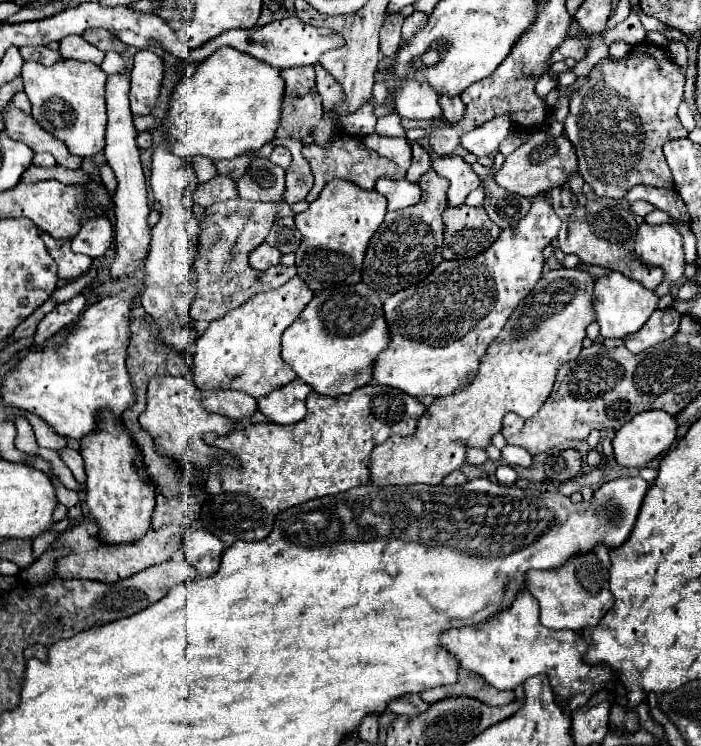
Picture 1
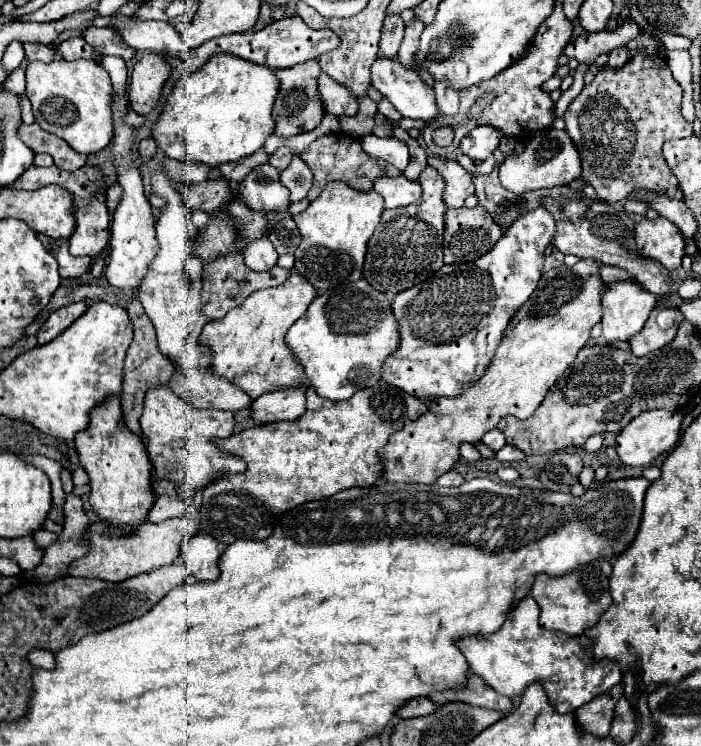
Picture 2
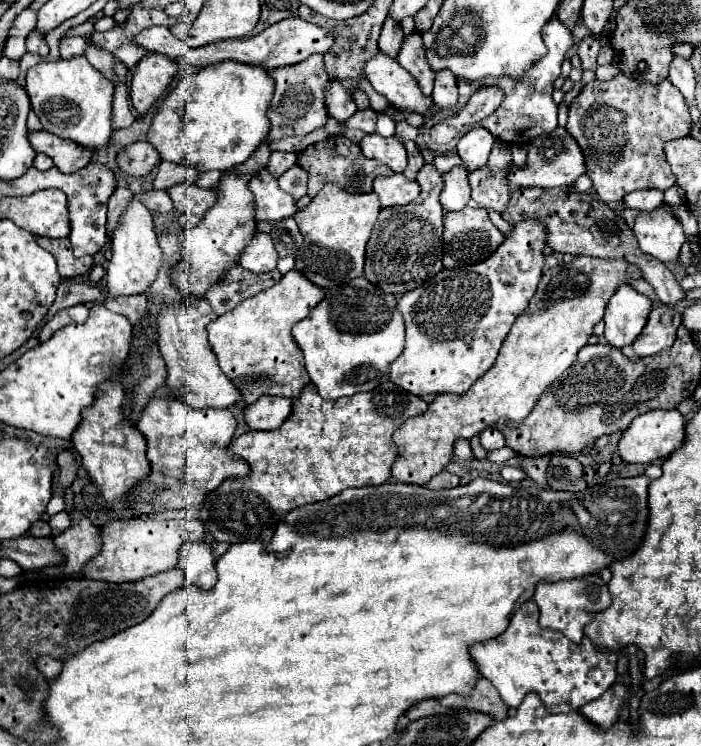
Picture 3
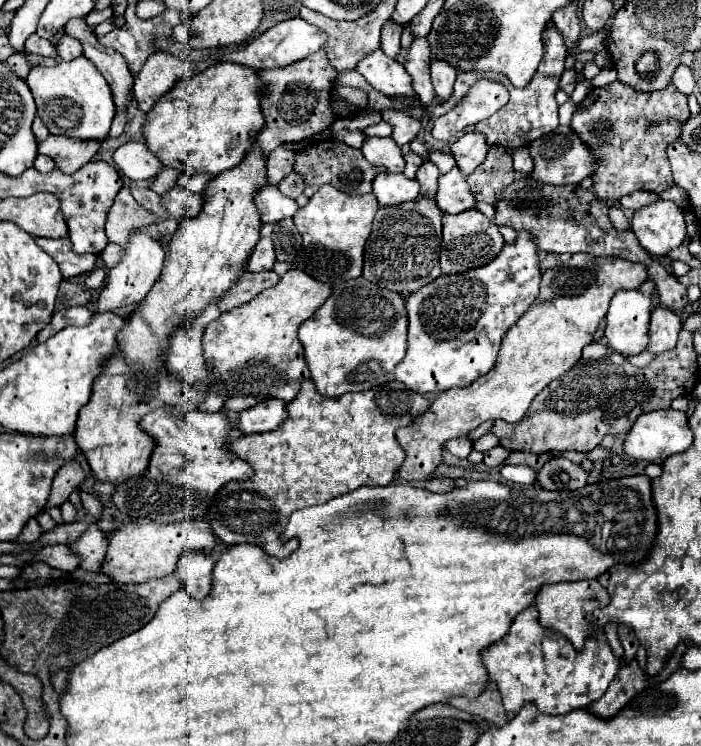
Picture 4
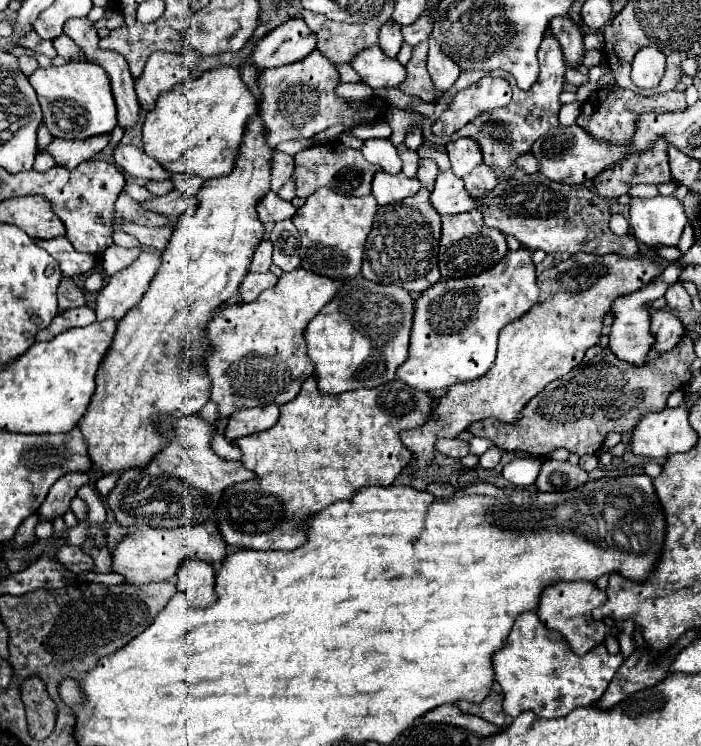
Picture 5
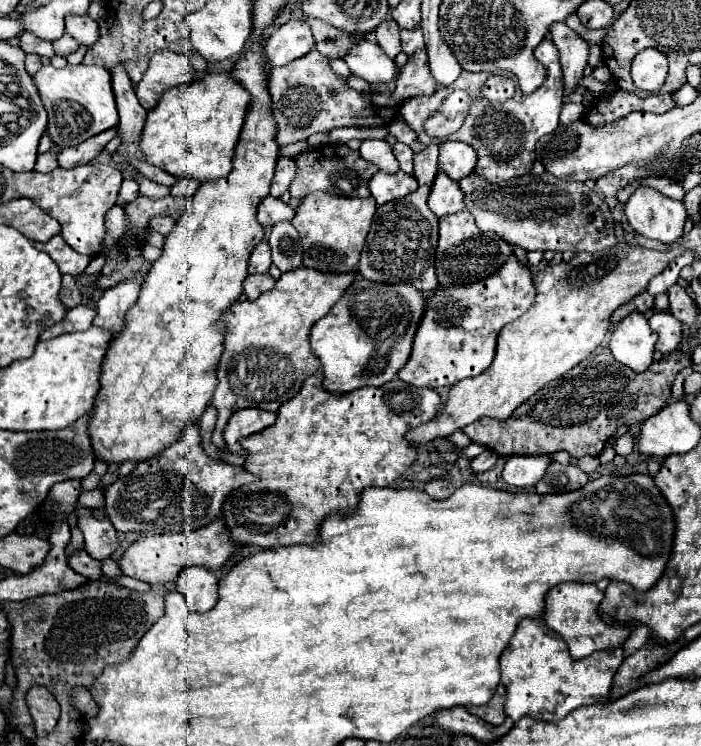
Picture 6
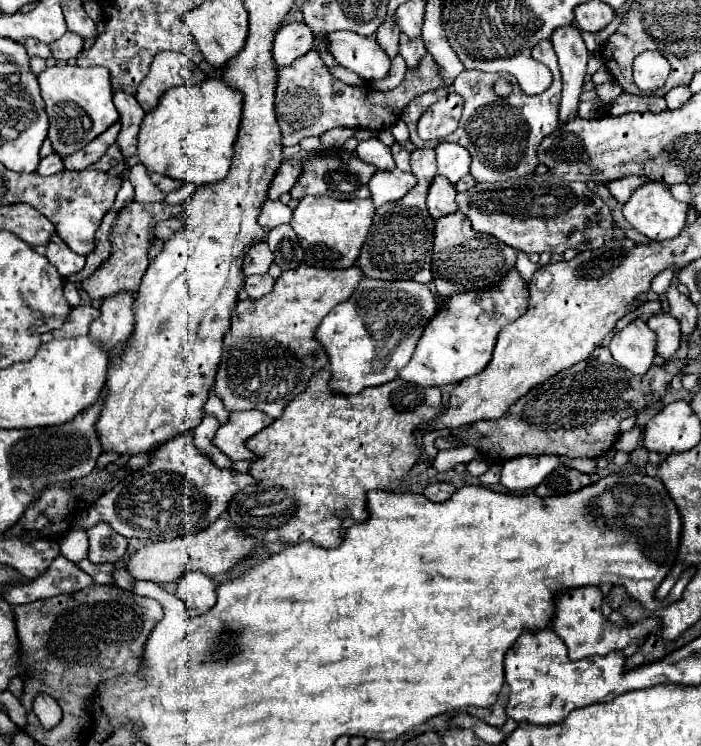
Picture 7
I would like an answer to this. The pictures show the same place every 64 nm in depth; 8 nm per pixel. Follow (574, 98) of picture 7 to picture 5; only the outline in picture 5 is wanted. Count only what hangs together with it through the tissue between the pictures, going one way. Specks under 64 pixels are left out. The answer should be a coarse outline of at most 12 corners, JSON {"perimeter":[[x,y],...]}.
{"perimeter":[[556,16],[550,32],[558,38],[566,64],[584,54],[582,32],[568,16]]}

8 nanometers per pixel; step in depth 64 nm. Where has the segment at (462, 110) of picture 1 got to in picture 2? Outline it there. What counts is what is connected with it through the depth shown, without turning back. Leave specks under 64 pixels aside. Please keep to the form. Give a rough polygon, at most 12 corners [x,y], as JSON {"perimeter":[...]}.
{"perimeter":[[434,84],[442,114],[458,114],[458,92],[448,84]]}

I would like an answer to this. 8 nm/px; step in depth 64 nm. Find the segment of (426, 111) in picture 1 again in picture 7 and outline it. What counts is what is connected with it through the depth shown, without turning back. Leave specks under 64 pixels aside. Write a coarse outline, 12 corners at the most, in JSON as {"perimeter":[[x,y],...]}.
{"perimeter":[[332,32],[336,62],[370,82],[388,76],[390,58],[374,38]]}

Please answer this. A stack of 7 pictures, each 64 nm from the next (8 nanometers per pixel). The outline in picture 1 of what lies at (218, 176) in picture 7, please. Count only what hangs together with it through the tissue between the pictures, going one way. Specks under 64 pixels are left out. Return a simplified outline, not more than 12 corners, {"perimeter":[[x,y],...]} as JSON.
{"perimeter":[[218,48],[172,92],[172,152],[218,162],[280,124],[280,68]]}

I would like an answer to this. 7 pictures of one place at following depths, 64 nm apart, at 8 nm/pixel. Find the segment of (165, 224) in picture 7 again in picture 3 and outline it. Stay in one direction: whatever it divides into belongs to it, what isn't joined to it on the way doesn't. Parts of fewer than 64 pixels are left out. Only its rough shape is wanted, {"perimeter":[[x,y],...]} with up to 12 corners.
{"perimeter":[[118,186],[108,200],[108,234],[116,228],[130,190]]}

